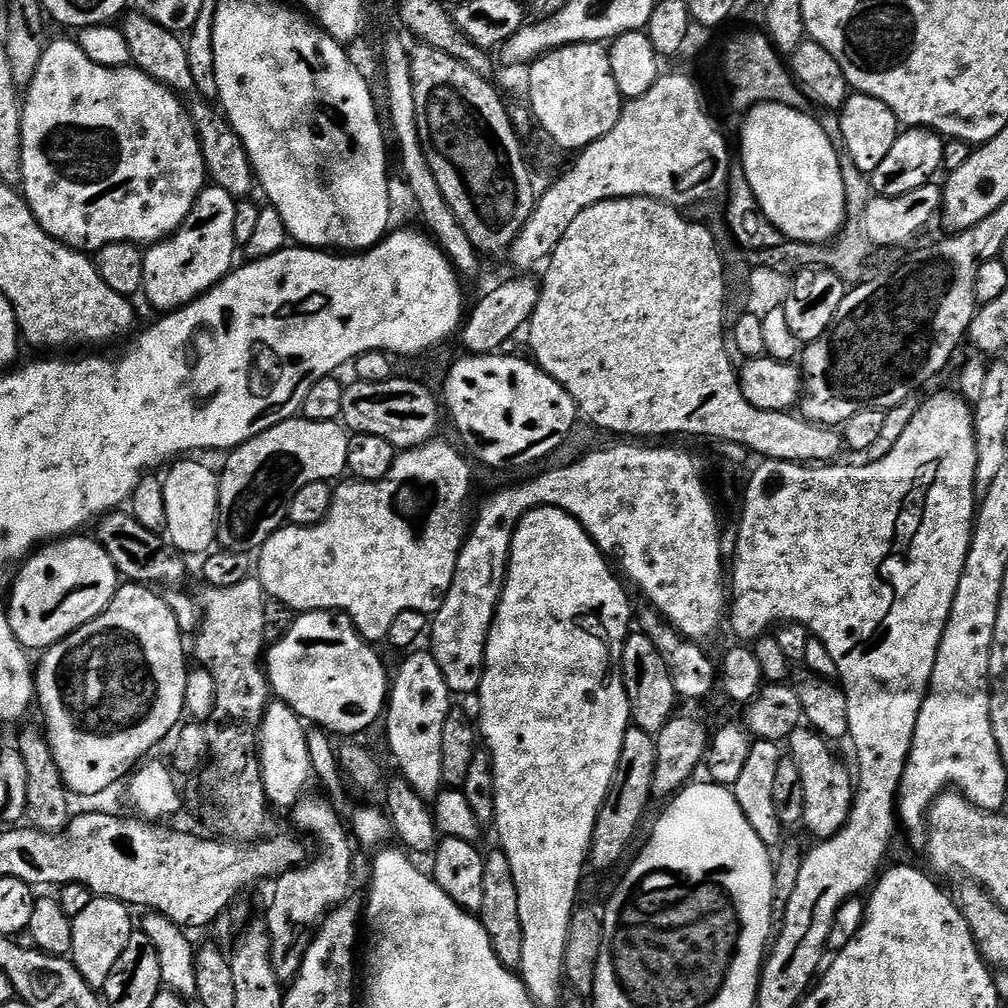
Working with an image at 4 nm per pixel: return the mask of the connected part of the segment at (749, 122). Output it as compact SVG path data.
M756 104L748 109L743 120L738 164L744 168L744 177L753 190L761 214L776 227L785 241L827 244L835 240L846 218L846 193L838 154L834 152L823 123L808 112L799 112L781 104Z

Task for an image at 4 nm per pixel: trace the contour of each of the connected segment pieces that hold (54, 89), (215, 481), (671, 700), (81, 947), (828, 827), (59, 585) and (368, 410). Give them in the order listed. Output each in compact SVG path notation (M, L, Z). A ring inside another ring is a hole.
M56 40L45 47L38 64L37 73L22 96L21 107L21 178L22 195L36 216L36 220L46 231L67 248L78 252L94 254L102 246L114 242L126 242L137 246L151 246L165 240L178 231L186 214L194 206L198 194L206 187L204 171L204 155L200 149L200 139L196 137L196 127L192 125L192 117L185 101L177 93L171 92L154 78L150 78L141 68L125 66L123 68L107 68L98 66L98 62L90 62L81 50L79 43L72 40Z
M177 459L167 469L167 471L169 470L168 476L163 477L164 493L166 494L164 532L171 547L180 554L189 554L188 552L204 554L216 544L216 515L218 514L220 482L217 473L215 471L212 473L200 460L203 459Z
M640 630L633 631L624 642L620 673L624 679L631 723L643 732L657 734L662 731L677 711L675 708L678 697L670 680L670 673L666 670L666 662L650 637Z
M98 896L92 899L90 906L86 906L86 910L82 910L82 914L72 917L74 942L70 959L91 988L102 990L106 986L106 978L110 978L114 962L118 962L122 950L126 950L126 942L130 942L134 931L131 914L129 905L121 900Z
M807 726L794 729L786 739L787 755L798 766L798 774L802 774L802 824L803 827L808 827L810 835L816 836L817 841L828 840L844 825L854 795L853 773L849 769L847 772L840 765L840 760L832 753L832 748L833 745L819 732L813 732Z
M84 534L65 536L37 547L19 565L15 576L12 601L6 604L8 621L18 642L28 650L47 650L86 622L98 618L122 583L114 562L110 562L110 554L95 538L87 540Z
M393 378L387 380L386 382L366 382L365 380L359 382L352 382L352 385L349 383L344 389L342 394L342 406L340 410L340 420L342 421L345 429L349 433L355 434L361 432L362 434L375 434L377 438L386 438L386 442L390 442L396 447L397 450L407 450L410 448L417 448L419 444L427 444L429 440L433 439L437 435L438 429L441 427L442 420L440 420L440 412L442 416L442 408L438 403L437 397L436 400L432 397L433 389L426 384L419 384L418 381L411 378Z

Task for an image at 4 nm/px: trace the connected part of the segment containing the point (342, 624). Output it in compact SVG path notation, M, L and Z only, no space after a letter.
M301 612L293 619L292 629L267 649L266 675L271 691L277 701L284 701L297 713L302 721L307 722L309 725L317 724L318 727L325 728L328 732L341 732L342 735L348 736L344 738L355 737L352 736L355 732L364 732L376 719L378 721L381 719L382 713L386 708L386 701L389 698L390 672L384 669L384 664L380 661L379 654L372 648L375 647L369 641L361 638L360 632L354 626L354 622L345 612Z

